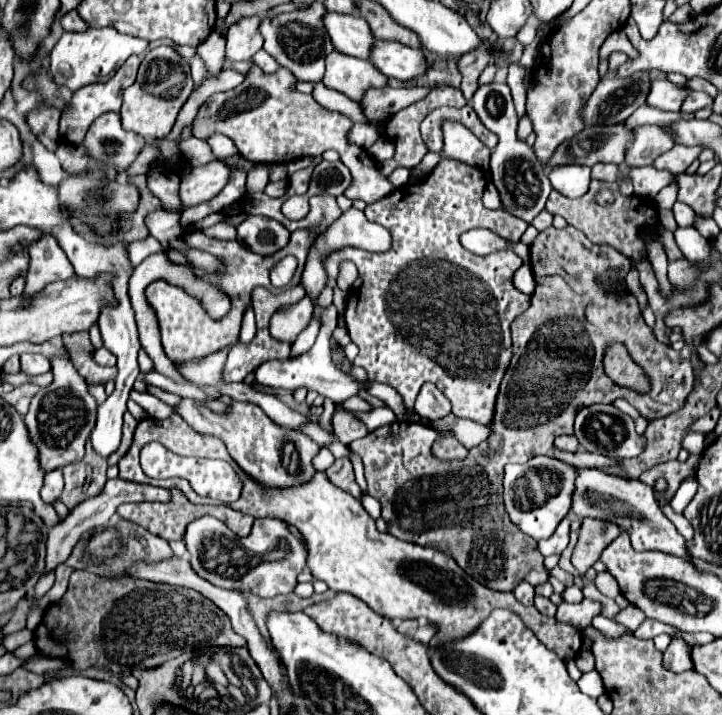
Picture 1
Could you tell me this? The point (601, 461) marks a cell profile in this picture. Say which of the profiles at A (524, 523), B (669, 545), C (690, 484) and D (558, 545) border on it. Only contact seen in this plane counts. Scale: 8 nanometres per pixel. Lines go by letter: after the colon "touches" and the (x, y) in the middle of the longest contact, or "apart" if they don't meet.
A: touches (563, 461)
B: touches (591, 467)
C: apart
D: apart

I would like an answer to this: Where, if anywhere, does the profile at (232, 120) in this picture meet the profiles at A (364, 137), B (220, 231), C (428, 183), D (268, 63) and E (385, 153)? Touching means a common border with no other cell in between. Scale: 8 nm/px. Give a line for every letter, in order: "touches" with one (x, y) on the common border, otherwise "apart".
A: touches (353, 143)
B: apart
C: touches (383, 197)
D: touches (264, 71)
E: touches (371, 157)

